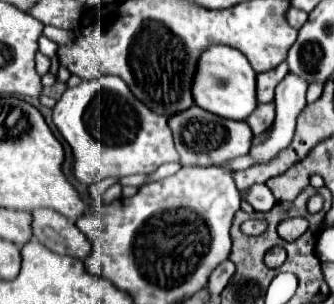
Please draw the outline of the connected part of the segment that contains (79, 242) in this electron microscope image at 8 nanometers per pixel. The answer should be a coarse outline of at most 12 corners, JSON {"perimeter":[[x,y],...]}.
{"perimeter":[[51,209],[31,213],[33,237],[59,255],[85,259],[87,237]]}

